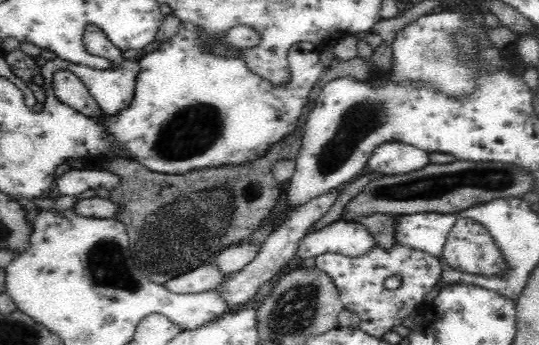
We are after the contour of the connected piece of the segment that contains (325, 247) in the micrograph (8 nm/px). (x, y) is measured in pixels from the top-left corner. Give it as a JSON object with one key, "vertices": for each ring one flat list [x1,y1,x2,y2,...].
{"vertices":[[339,219,319,230,312,230,299,243,294,255,296,259,318,257,326,252,345,256,364,255,377,243,371,238,361,223,346,223]]}

